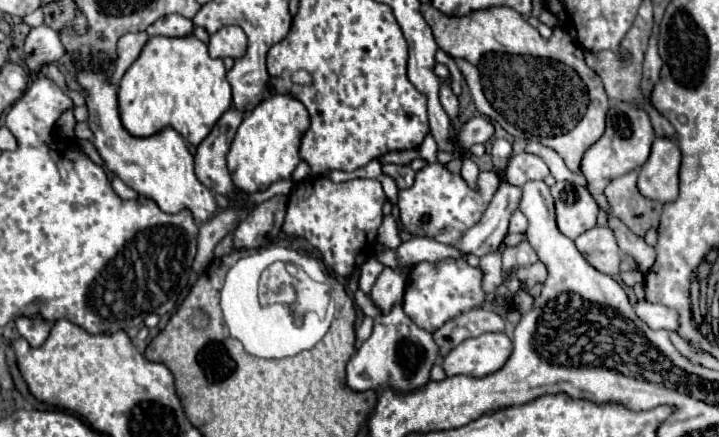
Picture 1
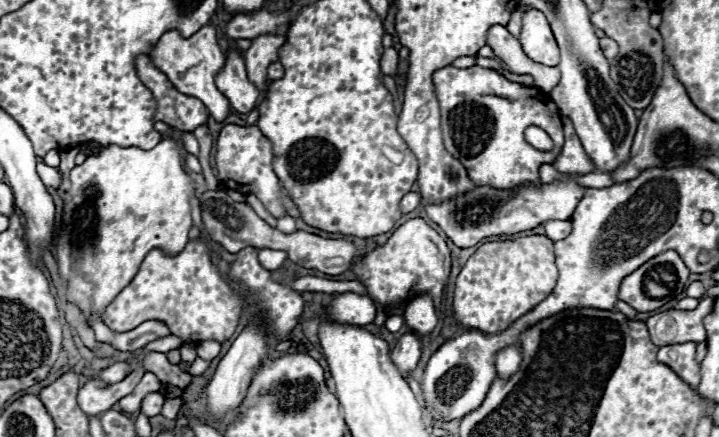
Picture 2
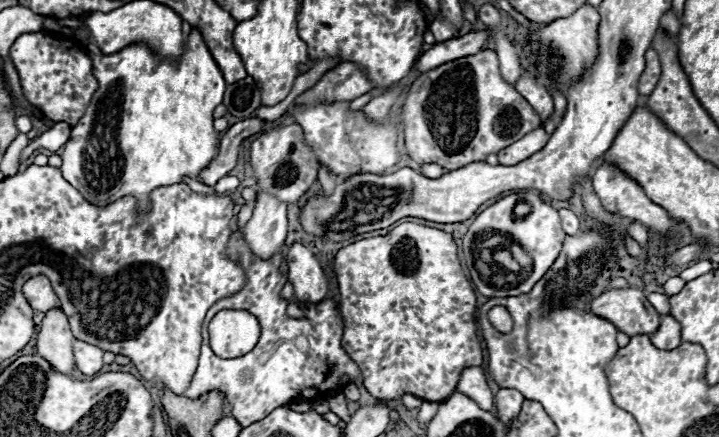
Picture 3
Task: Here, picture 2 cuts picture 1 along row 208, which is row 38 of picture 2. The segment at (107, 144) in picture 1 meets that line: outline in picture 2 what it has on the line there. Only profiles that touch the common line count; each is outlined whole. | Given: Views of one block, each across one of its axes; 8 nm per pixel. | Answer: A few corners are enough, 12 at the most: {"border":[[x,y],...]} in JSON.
{"border":[[212,26],[166,32],[152,62],[218,122],[230,102],[214,84],[226,56]]}

